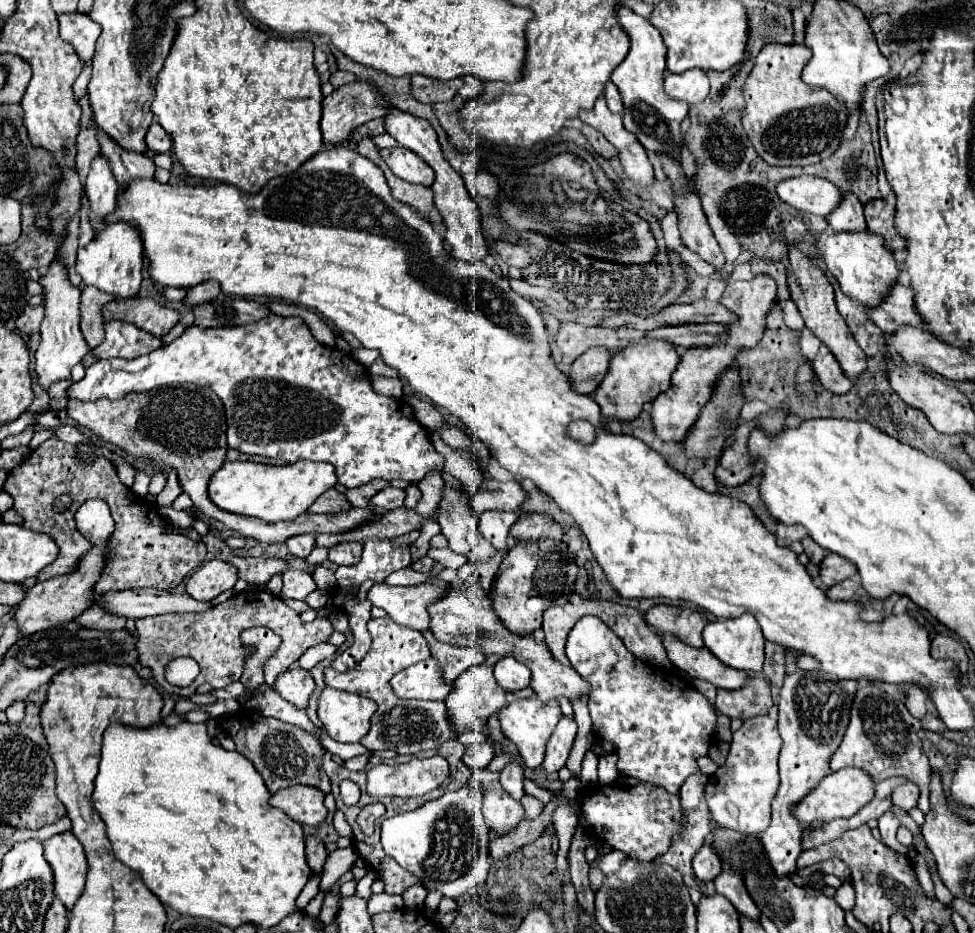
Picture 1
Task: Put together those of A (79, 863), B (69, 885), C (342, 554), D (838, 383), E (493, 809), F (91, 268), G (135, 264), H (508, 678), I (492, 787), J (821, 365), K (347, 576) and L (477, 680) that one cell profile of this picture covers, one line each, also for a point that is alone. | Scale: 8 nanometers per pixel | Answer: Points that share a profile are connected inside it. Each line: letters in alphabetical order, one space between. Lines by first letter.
A B
C
D J
E I
F G
H
K
L

